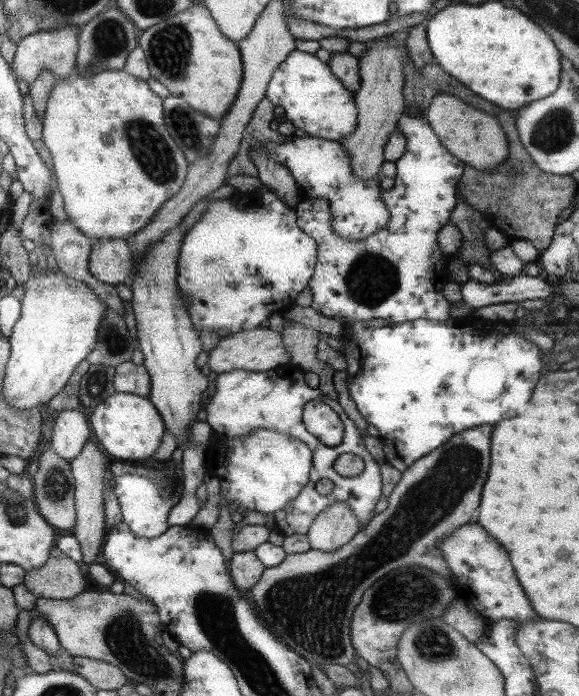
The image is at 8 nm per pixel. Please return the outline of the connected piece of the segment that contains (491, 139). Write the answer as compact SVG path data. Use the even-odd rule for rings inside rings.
M436 94L425 110L424 117L435 129L436 136L447 148L452 148L450 152L456 152L456 157L465 165L471 165L474 169L492 171L492 168L496 168L500 162L508 158L508 142L498 120L486 116L484 112L468 104L464 104L462 108L462 102L454 96Z

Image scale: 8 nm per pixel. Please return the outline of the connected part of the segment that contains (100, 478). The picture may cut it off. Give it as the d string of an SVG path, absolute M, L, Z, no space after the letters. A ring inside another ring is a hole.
M89 442L80 450L80 454L70 462L71 471L75 477L75 508L78 510L78 522L70 532L80 543L82 548L82 562L86 566L96 562L96 556L102 550L102 542L106 535L105 500L106 468L109 465L106 456L98 449L94 442Z

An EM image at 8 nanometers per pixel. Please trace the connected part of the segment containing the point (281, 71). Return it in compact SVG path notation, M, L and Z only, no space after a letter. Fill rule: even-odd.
M293 50L274 71L265 97L276 107L284 109L285 117L296 129L308 132L310 137L340 142L340 139L352 136L358 125L354 95L332 74L328 63L322 62L314 54Z

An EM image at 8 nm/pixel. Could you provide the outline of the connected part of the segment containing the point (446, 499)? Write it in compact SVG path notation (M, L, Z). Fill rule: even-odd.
M492 426L469 428L452 436L430 455L418 459L402 473L399 483L388 497L388 507L362 526L362 530L344 547L334 552L311 549L302 554L287 554L278 566L267 568L259 582L251 588L254 600L252 608L256 608L259 620L272 628L272 632L277 633L287 648L294 649L312 665L319 668L328 664L351 667L355 664L356 653L351 642L351 620L364 591L381 576L406 565L424 565L444 576L448 585L455 589L455 581L440 550L440 543L456 529L470 523L474 510L480 506L480 492L490 468L490 436Z

